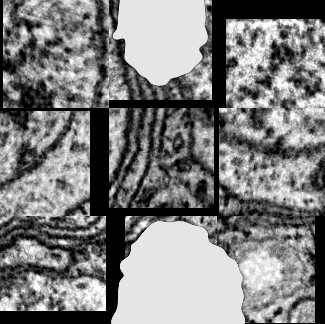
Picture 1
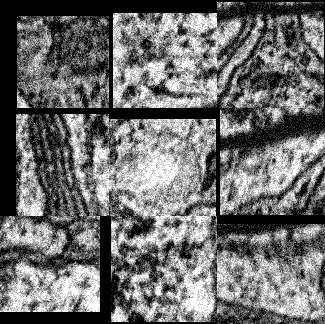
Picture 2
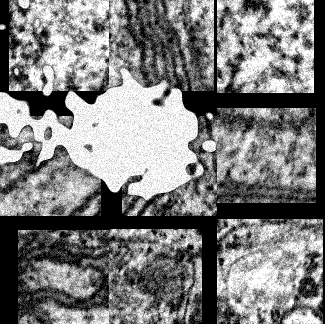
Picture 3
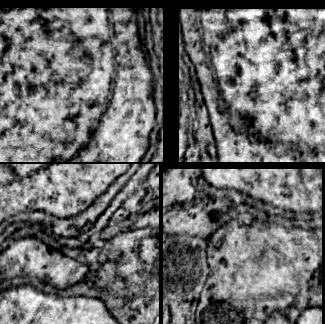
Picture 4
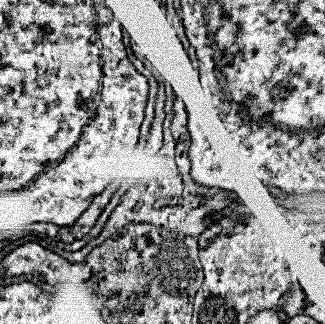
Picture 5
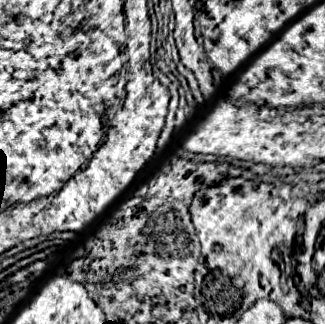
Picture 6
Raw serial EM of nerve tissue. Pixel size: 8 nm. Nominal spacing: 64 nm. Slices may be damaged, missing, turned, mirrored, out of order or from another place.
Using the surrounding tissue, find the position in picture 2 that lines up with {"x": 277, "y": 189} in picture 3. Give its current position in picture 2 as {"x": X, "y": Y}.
{"x": 279, "y": 313}

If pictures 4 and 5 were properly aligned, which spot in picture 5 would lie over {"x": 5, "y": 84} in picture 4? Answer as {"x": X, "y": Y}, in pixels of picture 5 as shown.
{"x": 0, "y": 81}

